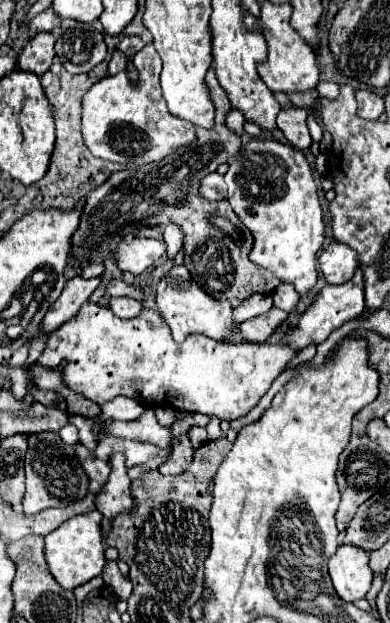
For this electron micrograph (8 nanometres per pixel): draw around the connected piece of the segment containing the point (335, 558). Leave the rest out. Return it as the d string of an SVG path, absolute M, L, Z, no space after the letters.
M351 544L339 546L329 560L329 576L337 594L345 602L365 598L373 582L373 572L369 568L369 552Z

